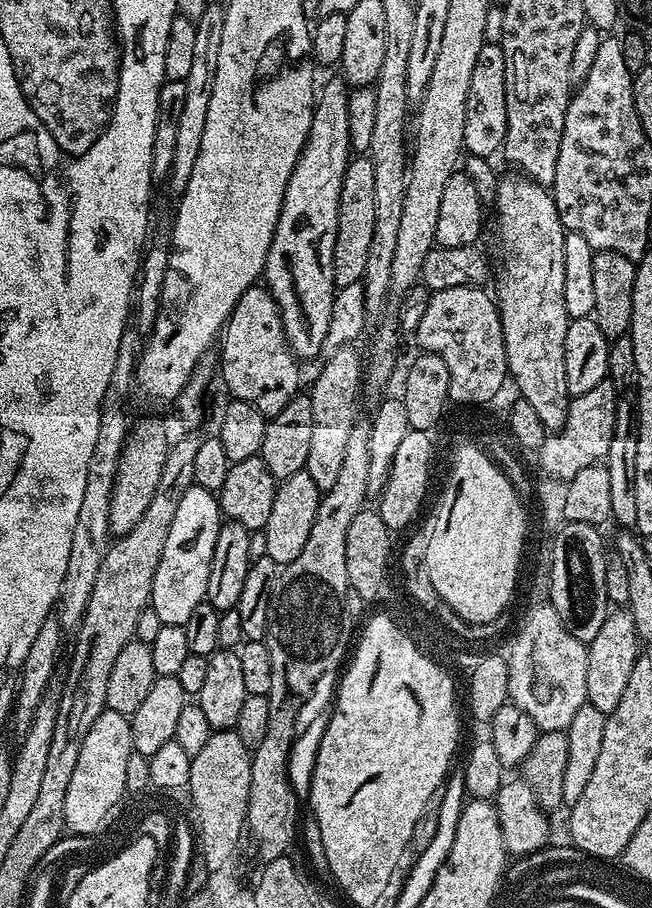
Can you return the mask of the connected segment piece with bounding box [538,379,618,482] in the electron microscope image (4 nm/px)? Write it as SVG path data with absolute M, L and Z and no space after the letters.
M611 379L598 382L590 394L573 396L568 401L568 417L560 431L545 435L544 444L538 449L540 463L538 468L560 477L567 482L578 474L578 470L586 470L586 466L599 464L610 450L610 442L614 434L614 414L618 403L617 385Z

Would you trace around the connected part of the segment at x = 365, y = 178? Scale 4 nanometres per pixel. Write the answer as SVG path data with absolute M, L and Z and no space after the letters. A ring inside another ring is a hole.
M367 155L349 159L338 198L336 237L332 242L332 282L337 289L359 284L364 279L366 250L374 226L374 170Z

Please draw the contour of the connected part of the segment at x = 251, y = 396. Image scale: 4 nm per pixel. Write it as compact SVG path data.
M250 287L242 294L242 298L238 298L238 302L224 326L223 333L219 337L219 348L220 372L218 368L218 376L219 379L220 376L224 379L224 384L228 387L227 395L242 402L250 402L250 406L254 406L254 410L258 410L266 418L277 416L282 410L282 406L286 406L286 402L290 402L301 391L299 368L301 365L298 363L297 357L293 356L291 350L288 349L280 311L267 287Z

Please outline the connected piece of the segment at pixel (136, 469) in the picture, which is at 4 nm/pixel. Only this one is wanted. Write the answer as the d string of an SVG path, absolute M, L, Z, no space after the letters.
M144 420L138 428L131 429L120 455L118 474L114 478L114 490L110 498L110 533L113 537L119 538L134 530L142 514L146 514L150 498L154 498L158 490L169 447L168 432L160 420Z

